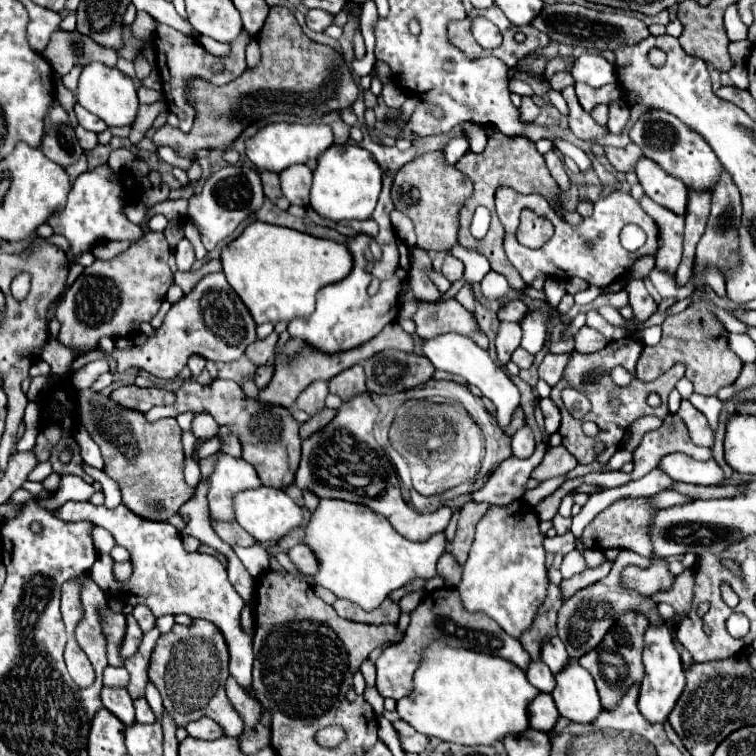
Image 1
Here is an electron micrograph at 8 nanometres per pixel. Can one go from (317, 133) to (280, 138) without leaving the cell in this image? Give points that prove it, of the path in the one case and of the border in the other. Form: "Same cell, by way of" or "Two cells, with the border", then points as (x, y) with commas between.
Same cell, by way of (299, 133)

